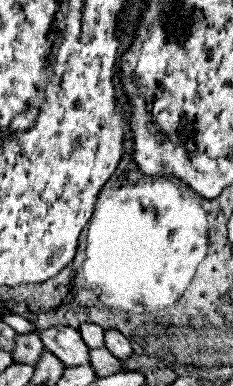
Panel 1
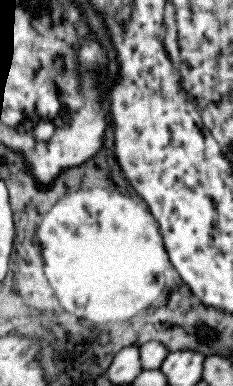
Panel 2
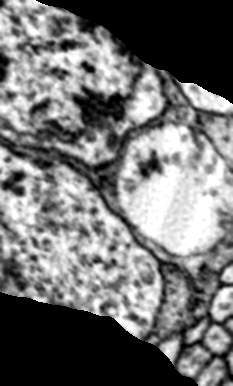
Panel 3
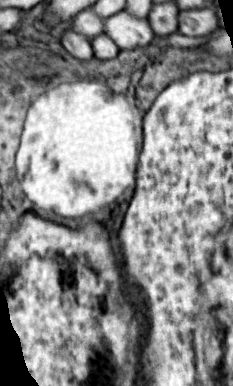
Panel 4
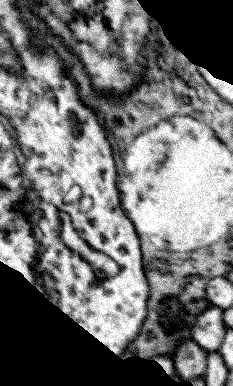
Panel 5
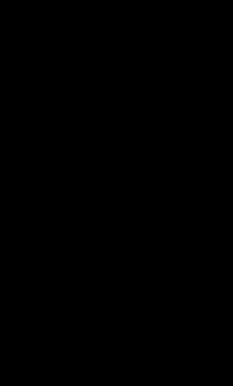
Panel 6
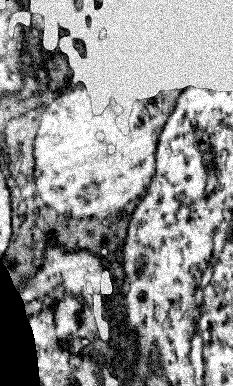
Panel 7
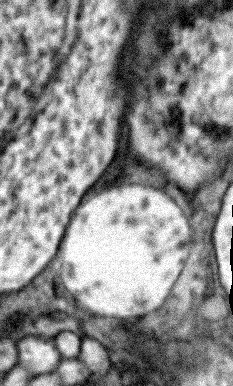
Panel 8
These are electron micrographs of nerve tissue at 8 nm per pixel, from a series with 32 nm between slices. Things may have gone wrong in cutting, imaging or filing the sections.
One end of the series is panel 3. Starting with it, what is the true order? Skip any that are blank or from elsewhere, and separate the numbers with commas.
3, 1, 4, 8, 2, 7, 5

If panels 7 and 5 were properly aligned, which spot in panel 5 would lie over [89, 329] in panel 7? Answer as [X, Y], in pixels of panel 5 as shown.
[77, 42]

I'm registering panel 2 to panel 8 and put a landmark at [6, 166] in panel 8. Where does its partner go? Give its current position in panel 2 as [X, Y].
[226, 181]

